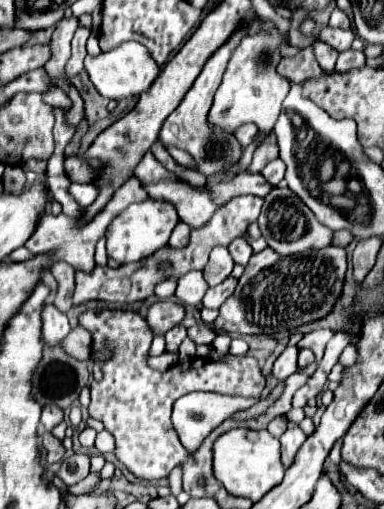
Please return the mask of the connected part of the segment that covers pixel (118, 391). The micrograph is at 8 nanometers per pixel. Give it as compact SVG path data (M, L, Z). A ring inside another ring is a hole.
M104 309L100 312L88 310L80 315L79 322L93 334L93 350L101 350L105 346L113 350L113 358L103 364L103 378L89 384L89 416L101 420L105 430L113 434L113 454L139 480L163 480L165 448L183 448L171 424L171 406L177 398L197 390L259 398L265 386L259 364L251 356L229 354L223 362L193 358L187 362L177 362L165 372L153 370L148 364L148 352L154 336L149 324L137 312L119 309Z

